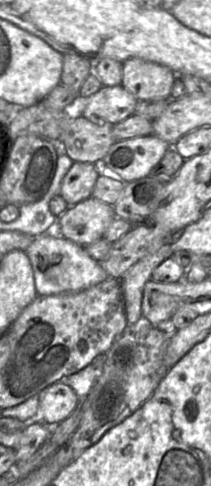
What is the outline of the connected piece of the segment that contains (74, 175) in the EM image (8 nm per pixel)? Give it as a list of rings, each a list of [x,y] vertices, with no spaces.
[[[75,162],[64,176],[59,195],[69,206],[92,195],[98,177],[104,172],[98,164]]]

